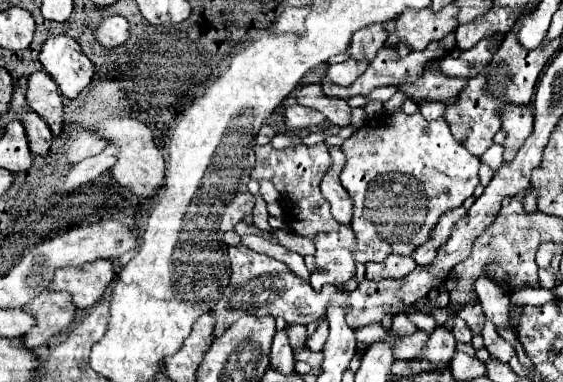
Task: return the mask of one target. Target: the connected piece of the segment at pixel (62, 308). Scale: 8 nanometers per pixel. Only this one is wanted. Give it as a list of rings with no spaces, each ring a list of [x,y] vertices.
[[[41,292],[31,304],[25,304],[23,310],[35,314],[37,320],[37,324],[23,336],[23,344],[33,350],[65,330],[73,322],[77,308],[67,292]]]

